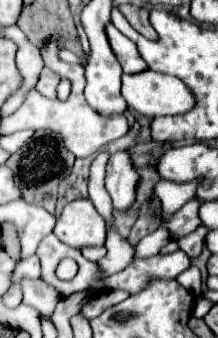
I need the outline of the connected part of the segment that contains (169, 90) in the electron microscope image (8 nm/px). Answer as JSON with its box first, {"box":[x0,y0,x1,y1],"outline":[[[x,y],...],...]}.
{"box":[123,69,195,119],"outline":[[[151,69],[123,75],[123,97],[131,109],[149,119],[181,115],[191,111],[195,105],[195,97],[185,83],[173,75],[163,75]]]}

